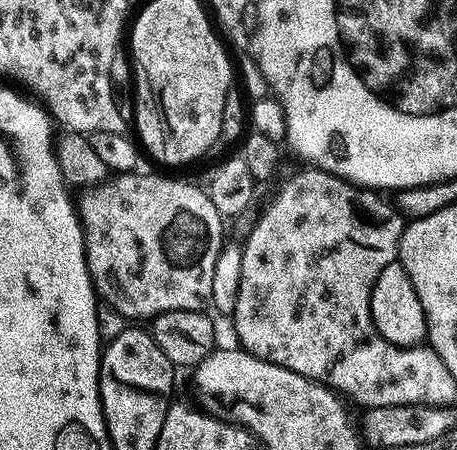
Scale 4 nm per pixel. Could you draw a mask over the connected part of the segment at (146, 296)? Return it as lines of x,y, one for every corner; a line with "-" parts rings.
120,174
101,183
93,191
97,192
92,196
92,204
79,205
78,215
84,230
84,257
88,259
97,297
129,321
144,322
140,320
160,315
160,292
156,292
160,288
160,224
168,224
176,204
184,204
184,188
180,188
180,178
136,175

